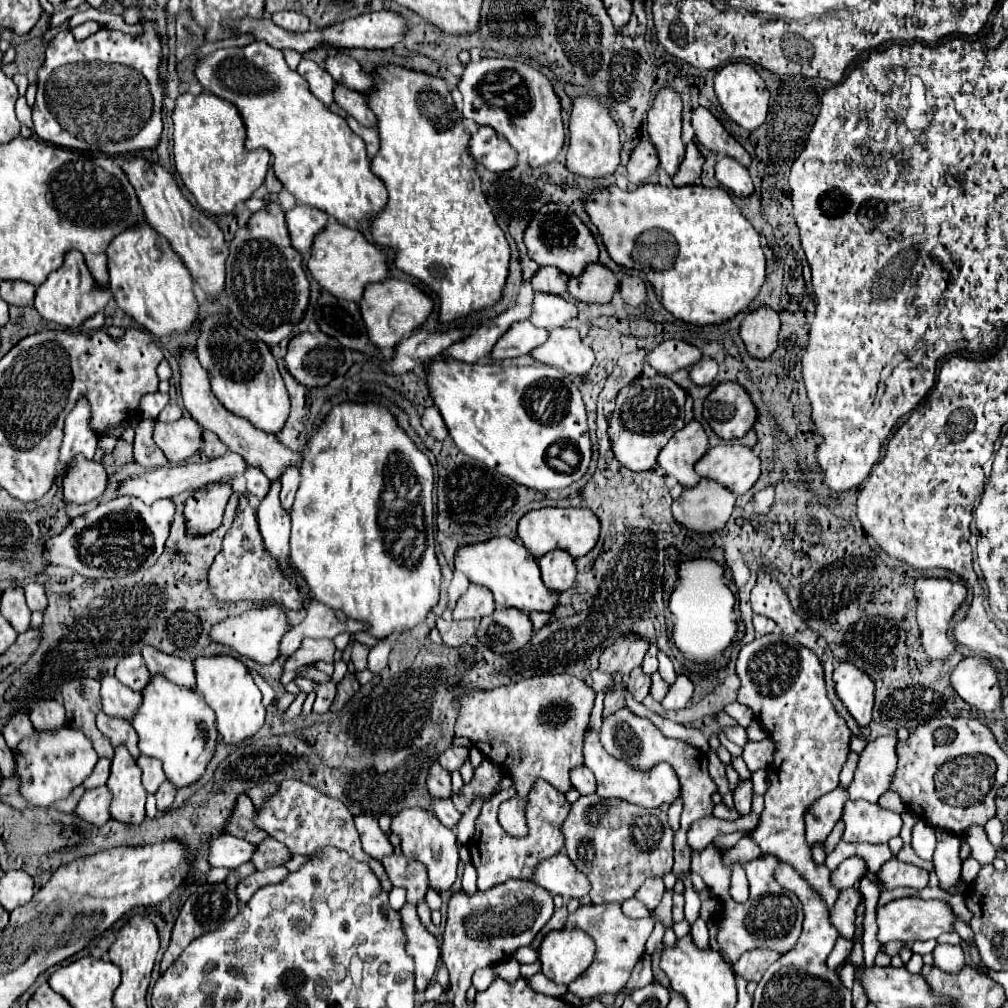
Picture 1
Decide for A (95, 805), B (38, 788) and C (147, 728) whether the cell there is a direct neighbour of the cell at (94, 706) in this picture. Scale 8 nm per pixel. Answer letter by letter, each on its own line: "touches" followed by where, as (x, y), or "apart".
A: apart
B: touches (86, 737)
C: apart

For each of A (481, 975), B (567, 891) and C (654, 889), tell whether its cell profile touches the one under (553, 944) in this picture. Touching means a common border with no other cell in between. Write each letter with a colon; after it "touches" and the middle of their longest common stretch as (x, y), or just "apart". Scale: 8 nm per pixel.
A: apart
B: apart
C: apart

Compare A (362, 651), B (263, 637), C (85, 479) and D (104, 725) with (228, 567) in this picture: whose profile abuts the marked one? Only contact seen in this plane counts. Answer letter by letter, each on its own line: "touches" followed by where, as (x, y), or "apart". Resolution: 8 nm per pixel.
A: apart
B: touches (271, 602)
C: apart
D: apart

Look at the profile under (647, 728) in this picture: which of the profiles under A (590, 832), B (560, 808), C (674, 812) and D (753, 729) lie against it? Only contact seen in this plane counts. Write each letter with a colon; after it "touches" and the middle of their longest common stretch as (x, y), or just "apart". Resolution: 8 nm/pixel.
A: touches (673, 850)
B: apart
C: touches (681, 811)
D: apart

